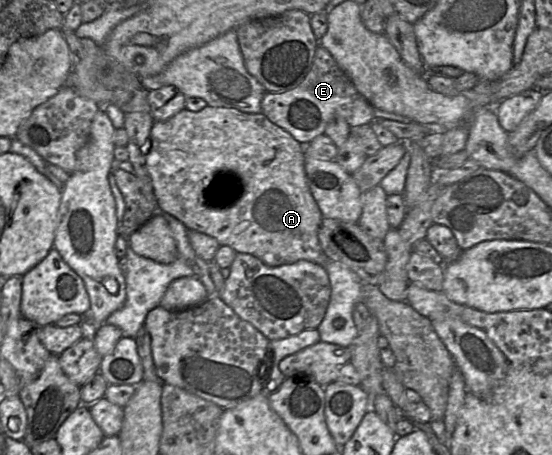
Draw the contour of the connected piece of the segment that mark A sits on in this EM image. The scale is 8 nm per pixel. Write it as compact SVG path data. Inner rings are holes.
M206 106L198 112L189 111L186 108L165 121L155 121L150 132L149 150L146 155L146 168L152 181L153 191L157 203L157 212L166 213L179 220L188 230L195 230L215 238L220 246L229 246L236 253L250 254L264 264L270 267L277 267L286 264L293 264L298 261L309 261L324 267L329 261L324 254L318 239L318 232L321 226L323 216L311 194L309 183L305 172L305 146L297 142L288 132L279 126L272 123L262 113L245 113L238 109L225 107L211 107ZM230 181L233 186L226 185L224 191L219 192L219 188L223 182ZM213 193L216 199L224 201L235 194L241 195L234 201L226 202L227 205L232 204L231 207L224 207L225 202L207 202L207 198Z

